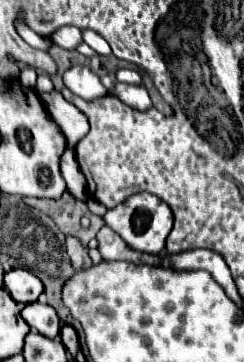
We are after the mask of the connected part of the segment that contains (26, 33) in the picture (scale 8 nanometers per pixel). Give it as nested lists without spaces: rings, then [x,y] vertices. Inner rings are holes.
[[[17,21],[17,31],[19,31],[19,35],[21,35],[31,47],[41,49],[41,51],[49,51],[49,47],[51,47],[51,39],[33,33],[25,23],[19,23],[19,21]]]

